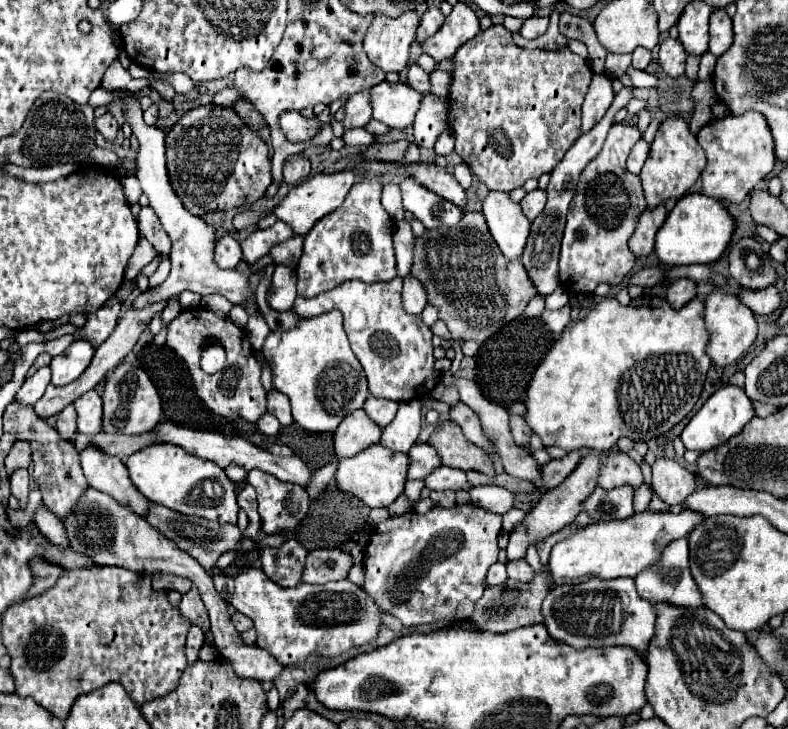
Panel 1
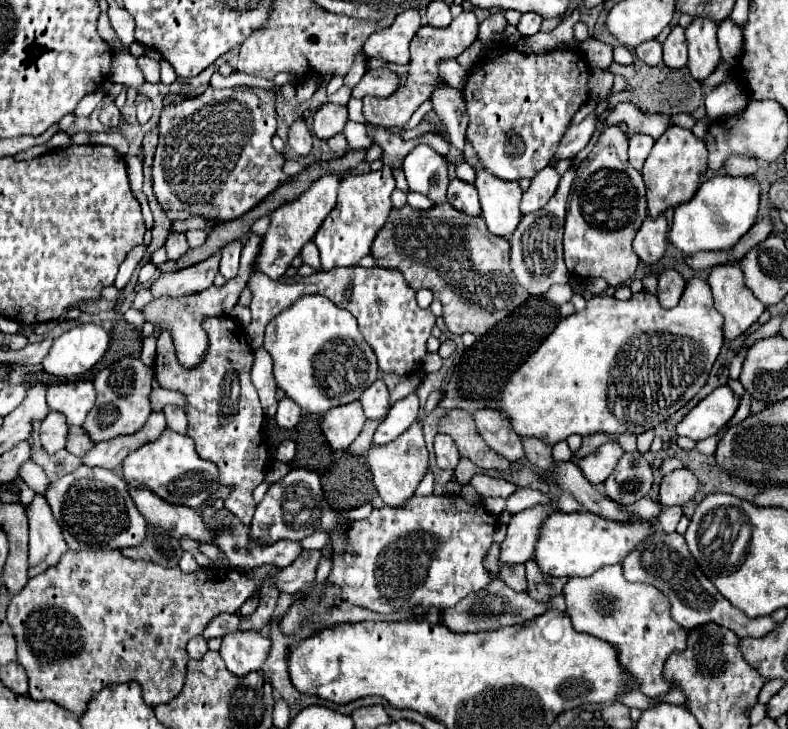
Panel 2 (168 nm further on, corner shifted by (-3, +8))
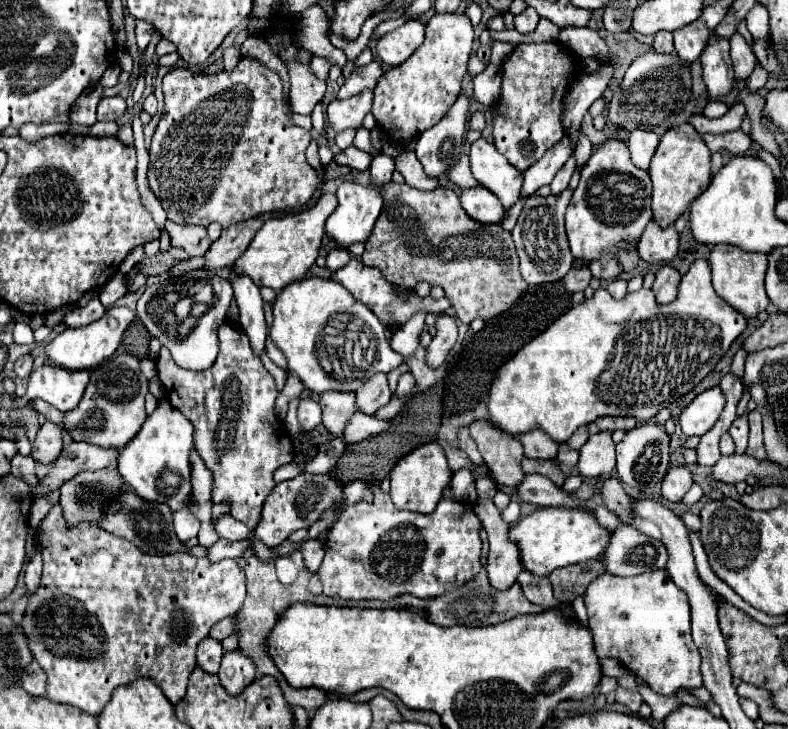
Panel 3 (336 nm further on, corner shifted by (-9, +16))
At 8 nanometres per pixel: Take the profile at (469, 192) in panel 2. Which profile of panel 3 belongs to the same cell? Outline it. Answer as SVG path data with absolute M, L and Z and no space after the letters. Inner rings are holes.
M484 186L464 188L464 192L460 192L460 202L468 216L478 222L496 224L504 218L504 208L500 200L496 200L496 196L492 196L492 192L488 192Z

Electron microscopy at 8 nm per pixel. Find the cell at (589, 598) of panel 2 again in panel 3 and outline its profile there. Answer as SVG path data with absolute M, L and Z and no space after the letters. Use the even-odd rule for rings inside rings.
M666 570L622 578L602 572L584 590L588 626L594 634L596 654L630 668L658 694L672 694L680 686L702 686L700 654L690 634L688 596L672 584Z

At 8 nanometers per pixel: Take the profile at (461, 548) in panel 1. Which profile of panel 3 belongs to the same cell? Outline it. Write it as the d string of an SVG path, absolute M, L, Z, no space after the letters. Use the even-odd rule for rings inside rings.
M372 482L372 492L374 492L374 502L368 504L368 502L358 502L358 504L352 504L348 506L340 518L332 524L330 532L332 532L332 540L330 540L330 534L328 534L328 542L326 542L326 554L324 554L324 560L320 564L320 572L318 572L318 578L322 582L322 594L324 596L330 596L330 598L340 598L340 600L392 600L396 596L402 596L402 594L414 594L418 598L436 598L444 592L452 592L456 588L462 588L464 584L468 584L468 580L472 580L472 576L476 576L480 570L482 570L482 564L480 564L480 530L482 530L482 524L480 524L480 518L476 516L474 512L474 506L472 504L464 504L464 502L458 502L454 498L442 498L436 506L434 512L430 514L418 514L418 512L408 512L408 510L398 510L394 508L392 500L388 494L382 494L380 488Z

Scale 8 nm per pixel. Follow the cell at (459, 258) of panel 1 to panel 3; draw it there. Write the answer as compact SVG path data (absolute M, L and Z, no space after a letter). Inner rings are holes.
M388 184L384 188L384 208L380 220L364 246L366 250L362 254L362 264L380 268L388 282L414 288L418 282L426 280L432 286L442 286L452 308L456 310L456 320L462 324L470 324L476 318L490 320L502 314L512 308L528 288L526 280L520 276L520 262L512 236L502 228L502 224L480 224L472 220L460 206L458 196L442 186L432 192L420 192L408 184Z

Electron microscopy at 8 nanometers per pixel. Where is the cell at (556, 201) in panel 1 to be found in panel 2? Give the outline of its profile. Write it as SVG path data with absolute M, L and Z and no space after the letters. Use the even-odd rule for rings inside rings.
M570 168L558 186L558 192L550 198L550 202L530 216L522 216L518 228L510 236L510 268L516 280L532 294L540 296L546 294L554 284L566 284L570 272L562 258L562 228L564 228L564 214L566 214L566 200L570 194L570 186L574 180L574 168Z

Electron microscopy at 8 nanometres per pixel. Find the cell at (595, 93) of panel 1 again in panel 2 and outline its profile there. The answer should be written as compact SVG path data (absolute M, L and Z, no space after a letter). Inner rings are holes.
M590 114L588 118L584 118L580 124L574 124L570 126L560 144L558 144L558 150L554 154L554 160L566 160L566 158L574 158L592 138L592 132L594 132L594 124L596 124L596 118L594 114Z

